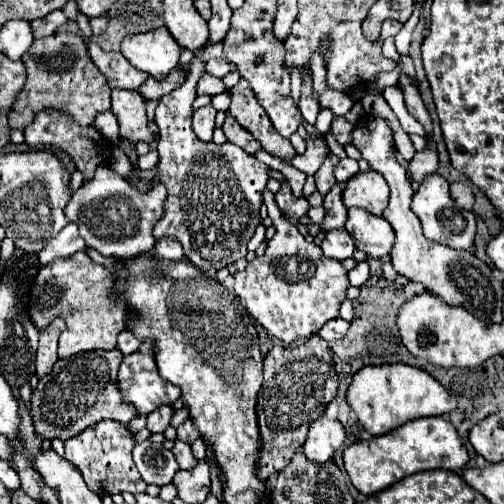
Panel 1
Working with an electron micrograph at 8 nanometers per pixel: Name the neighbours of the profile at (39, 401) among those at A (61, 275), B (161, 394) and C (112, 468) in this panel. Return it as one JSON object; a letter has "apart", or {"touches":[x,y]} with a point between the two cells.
{"A":{"touches":[87,351]},"B":{"touches":[120,390]},"C":{"touches":[96,424]}}

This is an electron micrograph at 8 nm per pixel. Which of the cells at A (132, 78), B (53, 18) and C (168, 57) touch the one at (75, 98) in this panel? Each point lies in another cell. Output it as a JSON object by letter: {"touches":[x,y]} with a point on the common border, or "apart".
{"A":{"touches":[97,67]},"B":{"touches":[45,36]},"C":"apart"}

